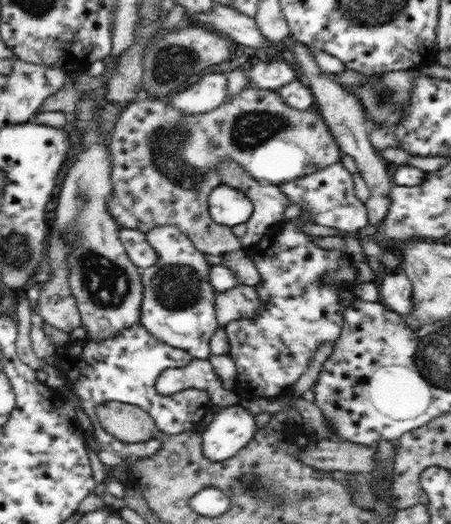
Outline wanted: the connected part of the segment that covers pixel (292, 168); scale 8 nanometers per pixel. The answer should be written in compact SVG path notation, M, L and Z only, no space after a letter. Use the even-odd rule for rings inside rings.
M246 87L232 95L220 108L199 115L183 114L167 99L141 100L123 111L111 137L113 194L108 200L109 214L121 228L139 230L144 234L152 227L173 224L185 231L203 253L224 255L243 248L230 227L210 219L206 199L220 183L216 167L223 160L235 160L258 182L280 186L325 169L342 160L342 150L320 113L301 111L285 104L277 91Z

